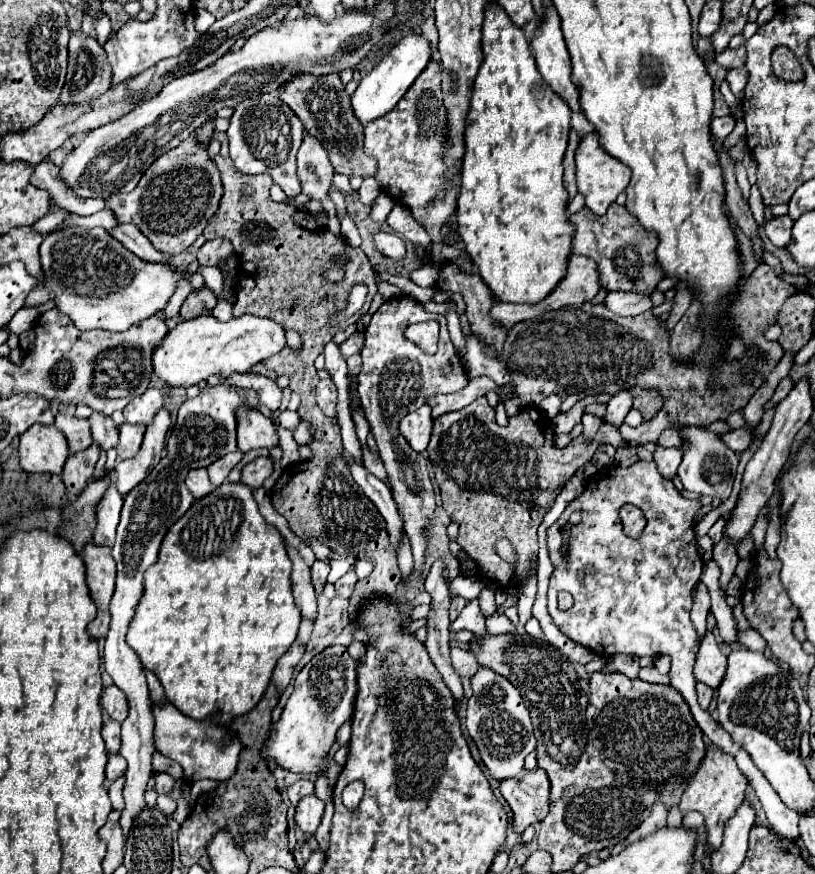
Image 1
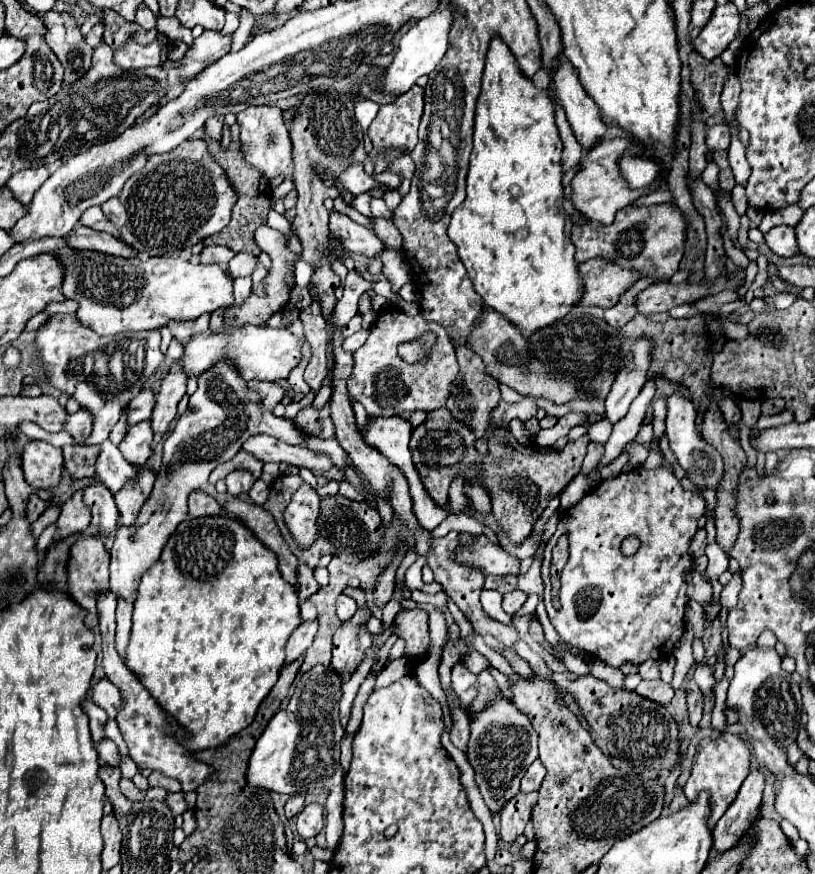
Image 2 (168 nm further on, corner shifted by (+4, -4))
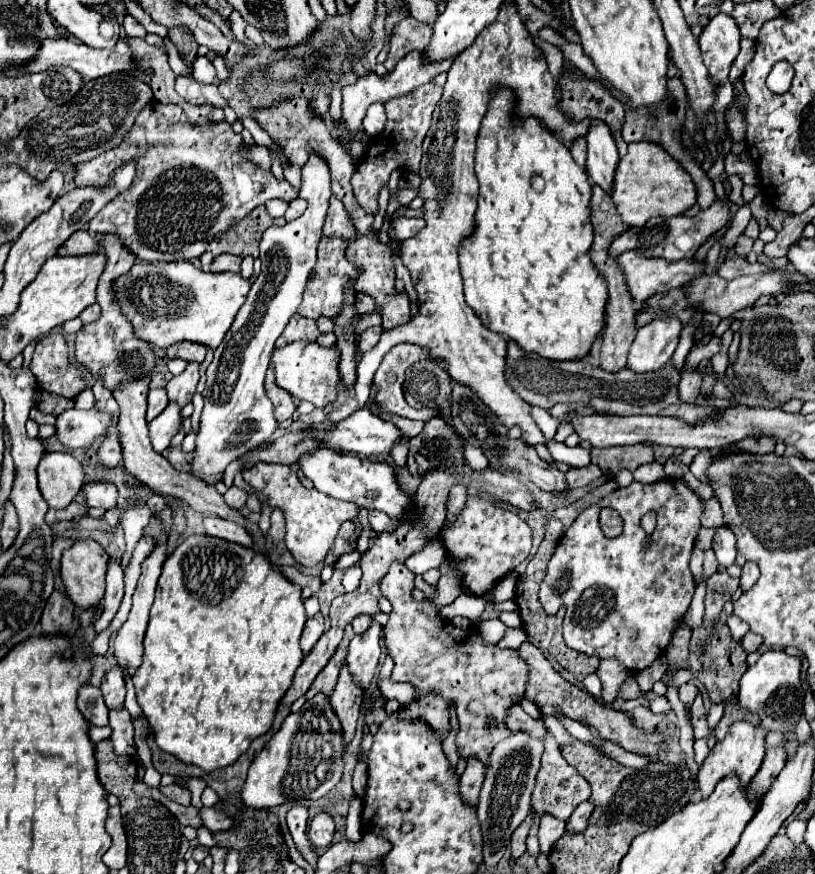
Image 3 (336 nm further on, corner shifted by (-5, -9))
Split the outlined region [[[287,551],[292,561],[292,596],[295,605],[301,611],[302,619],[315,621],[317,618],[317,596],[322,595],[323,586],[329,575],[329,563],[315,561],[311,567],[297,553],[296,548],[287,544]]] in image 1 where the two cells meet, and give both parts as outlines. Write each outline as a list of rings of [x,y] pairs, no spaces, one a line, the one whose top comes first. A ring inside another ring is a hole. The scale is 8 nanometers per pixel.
[[[287,544],[287,551],[292,561],[292,596],[295,605],[301,611],[302,619],[315,621],[317,618],[317,595],[311,580],[310,567],[297,553],[296,548]]]
[[[315,561],[310,567],[311,580],[317,596],[323,593],[323,586],[328,582],[327,575],[329,575],[329,571],[329,563],[322,561]]]

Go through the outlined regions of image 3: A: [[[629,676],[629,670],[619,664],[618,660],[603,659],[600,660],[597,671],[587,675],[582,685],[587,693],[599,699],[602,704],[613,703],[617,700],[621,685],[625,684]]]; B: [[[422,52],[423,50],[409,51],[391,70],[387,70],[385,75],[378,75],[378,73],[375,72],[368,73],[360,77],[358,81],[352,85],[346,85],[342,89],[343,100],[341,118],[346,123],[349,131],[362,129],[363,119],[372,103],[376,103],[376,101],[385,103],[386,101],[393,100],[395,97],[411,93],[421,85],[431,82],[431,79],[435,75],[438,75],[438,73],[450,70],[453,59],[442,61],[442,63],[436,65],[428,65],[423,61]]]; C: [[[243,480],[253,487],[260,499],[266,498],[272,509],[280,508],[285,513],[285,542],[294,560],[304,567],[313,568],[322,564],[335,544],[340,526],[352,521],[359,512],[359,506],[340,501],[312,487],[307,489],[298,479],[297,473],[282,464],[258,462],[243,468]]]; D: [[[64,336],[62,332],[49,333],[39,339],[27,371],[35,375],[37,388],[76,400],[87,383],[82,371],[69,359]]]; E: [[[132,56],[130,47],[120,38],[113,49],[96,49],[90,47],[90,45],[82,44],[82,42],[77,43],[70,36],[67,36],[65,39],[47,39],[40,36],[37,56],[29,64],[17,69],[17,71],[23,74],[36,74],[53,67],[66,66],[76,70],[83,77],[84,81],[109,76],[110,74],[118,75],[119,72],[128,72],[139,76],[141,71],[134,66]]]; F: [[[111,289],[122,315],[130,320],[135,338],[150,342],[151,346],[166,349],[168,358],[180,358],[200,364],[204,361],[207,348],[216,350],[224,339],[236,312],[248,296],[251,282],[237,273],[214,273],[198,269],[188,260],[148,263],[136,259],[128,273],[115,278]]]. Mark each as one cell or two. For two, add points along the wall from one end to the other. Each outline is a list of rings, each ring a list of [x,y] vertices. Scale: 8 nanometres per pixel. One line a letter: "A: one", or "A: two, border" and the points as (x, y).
A: two, border (595, 672), (601, 683), (599, 700)
B: one
C: one
D: one
E: one
F: two, border (206, 348), (201, 343), (195, 341), (180, 340), (171, 344), (166, 349)

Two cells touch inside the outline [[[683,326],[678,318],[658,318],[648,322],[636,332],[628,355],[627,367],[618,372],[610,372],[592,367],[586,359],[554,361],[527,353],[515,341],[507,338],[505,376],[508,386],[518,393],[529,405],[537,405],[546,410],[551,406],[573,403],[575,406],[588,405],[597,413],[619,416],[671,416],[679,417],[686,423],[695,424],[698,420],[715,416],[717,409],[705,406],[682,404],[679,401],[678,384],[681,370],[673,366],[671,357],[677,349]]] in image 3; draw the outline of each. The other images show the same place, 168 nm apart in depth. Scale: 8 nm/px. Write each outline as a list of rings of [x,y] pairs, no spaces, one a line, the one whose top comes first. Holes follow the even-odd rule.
[[[658,318],[636,332],[628,355],[627,368],[634,373],[649,373],[662,369],[677,349],[683,326],[678,318]]]
[[[507,338],[505,358],[505,376],[508,386],[518,393],[529,405],[537,405],[546,410],[551,406],[573,403],[575,406],[588,405],[597,413],[619,416],[671,416],[679,417],[686,423],[695,424],[698,420],[715,416],[717,409],[709,404],[705,406],[682,404],[679,401],[678,384],[681,370],[673,366],[671,360],[662,369],[649,373],[634,373],[623,367],[618,372],[610,372],[599,367],[592,367],[586,359],[554,361],[527,353],[515,341]]]

